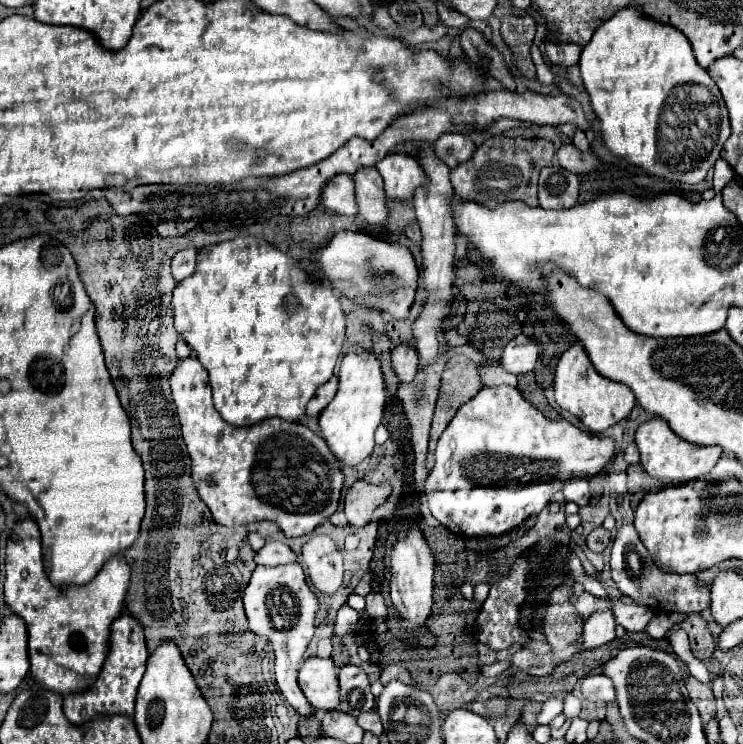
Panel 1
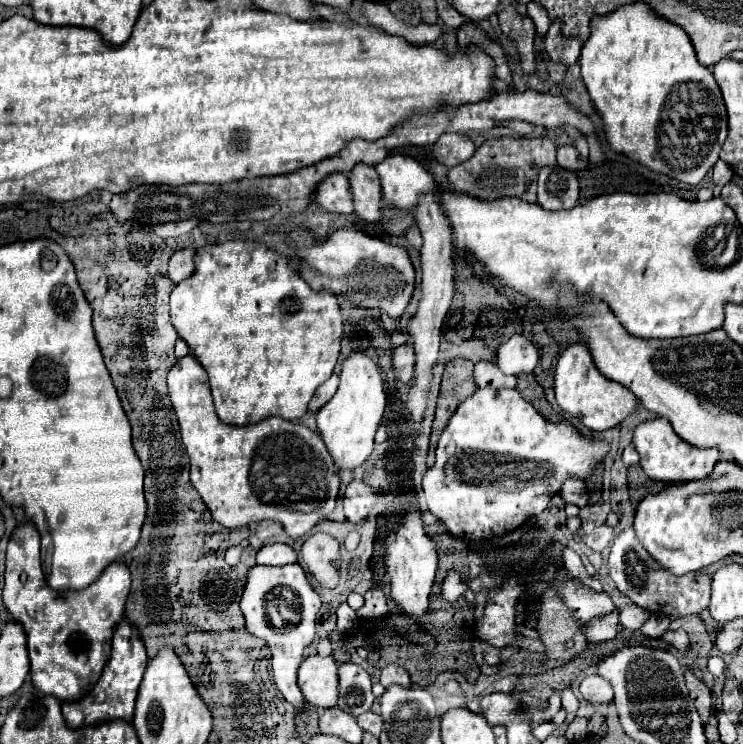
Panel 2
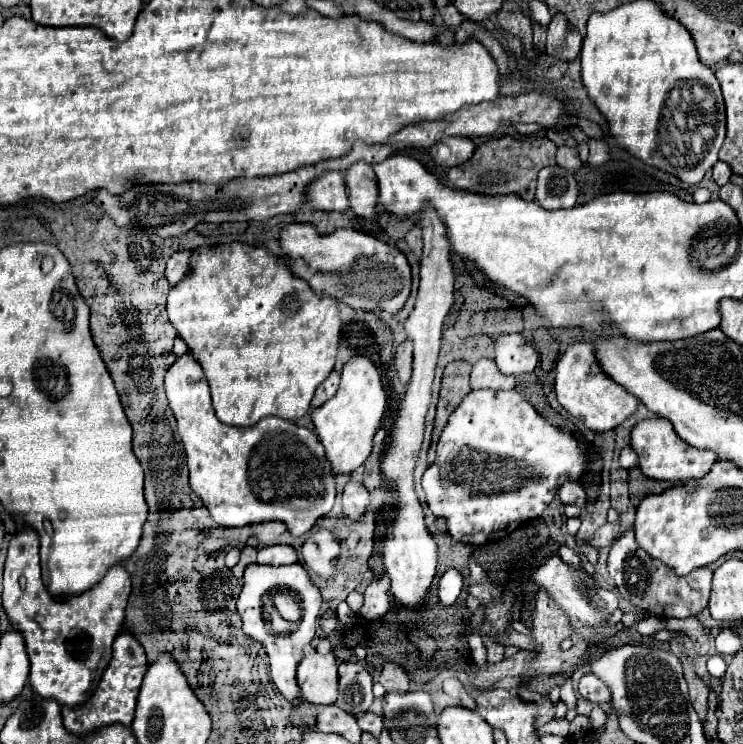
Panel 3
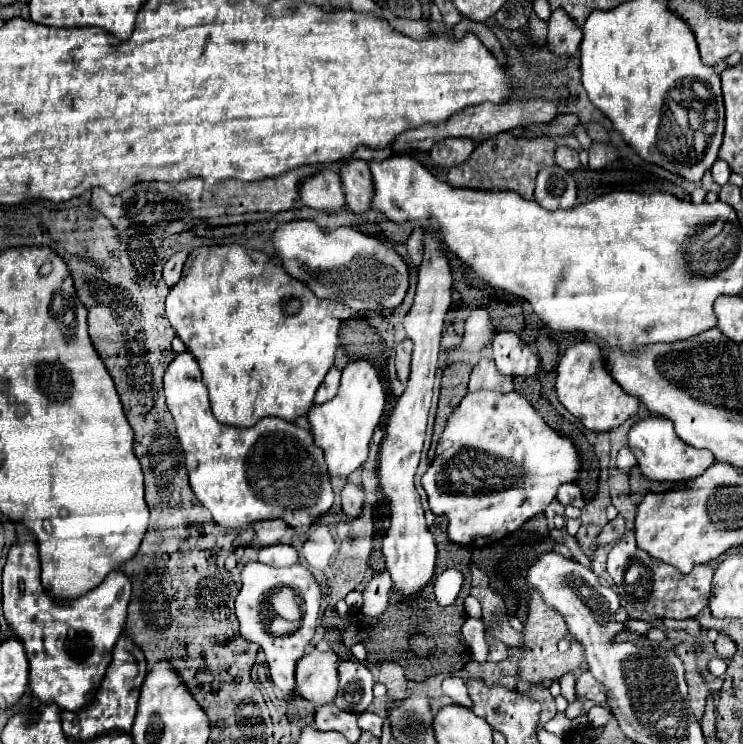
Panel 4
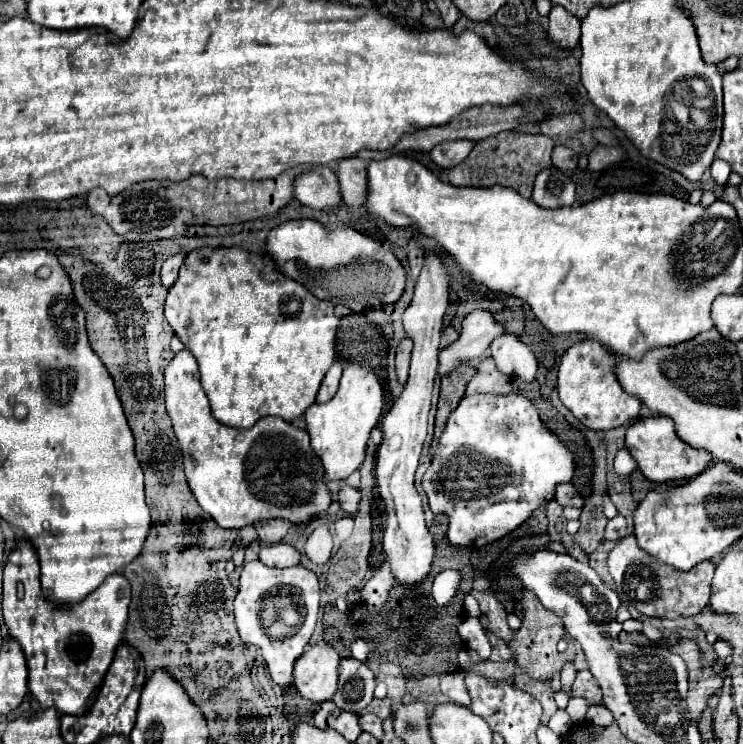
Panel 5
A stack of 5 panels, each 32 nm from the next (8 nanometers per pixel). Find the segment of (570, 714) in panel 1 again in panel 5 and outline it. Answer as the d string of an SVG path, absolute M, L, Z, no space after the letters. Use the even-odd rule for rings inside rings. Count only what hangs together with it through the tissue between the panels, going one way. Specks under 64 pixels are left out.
M566 662L564 668L562 668L562 690L564 690L564 692L568 692L574 676L576 676L576 668L572 666L572 662Z

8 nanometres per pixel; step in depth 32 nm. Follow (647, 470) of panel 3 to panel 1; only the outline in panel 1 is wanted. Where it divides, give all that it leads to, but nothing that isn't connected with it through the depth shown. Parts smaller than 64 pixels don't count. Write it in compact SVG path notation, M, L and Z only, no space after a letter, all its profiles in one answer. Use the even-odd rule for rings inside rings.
M652 418L644 424L638 426L636 430L636 438L634 438L638 452L640 452L640 464L642 468L652 476L652 478L660 478L660 480L672 480L672 482L688 482L688 480L696 480L706 476L714 464L720 460L722 450L718 446L696 446L690 444L686 440L682 440L680 436L676 436L672 432L672 428L668 426L666 420L662 418Z

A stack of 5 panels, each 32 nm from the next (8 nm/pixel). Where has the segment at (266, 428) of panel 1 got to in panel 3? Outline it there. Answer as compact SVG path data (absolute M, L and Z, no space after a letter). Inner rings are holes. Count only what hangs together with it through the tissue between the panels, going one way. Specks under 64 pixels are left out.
M186 352L184 356L178 356L176 362L168 368L164 386L166 386L168 404L178 422L178 434L186 452L190 486L200 496L204 506L210 510L216 524L228 526L228 528L242 528L254 522L282 520L286 522L292 536L302 536L316 524L318 518L330 514L336 498L334 476L324 456L324 448L312 430L300 428L294 422L288 422L282 418L264 418L258 424L248 428L224 426L214 416L204 372L190 352Z

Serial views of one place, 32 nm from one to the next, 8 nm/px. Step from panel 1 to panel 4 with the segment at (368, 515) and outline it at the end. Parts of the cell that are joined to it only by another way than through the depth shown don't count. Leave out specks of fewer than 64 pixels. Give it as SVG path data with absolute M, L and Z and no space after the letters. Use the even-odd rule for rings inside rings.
M346 484L340 498L342 498L342 512L350 518L356 518L360 514L360 506L364 502L364 490L360 486Z

